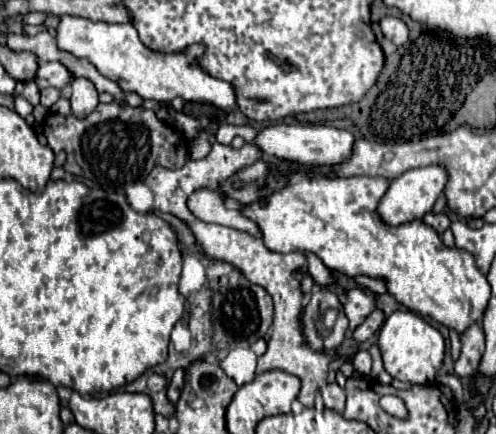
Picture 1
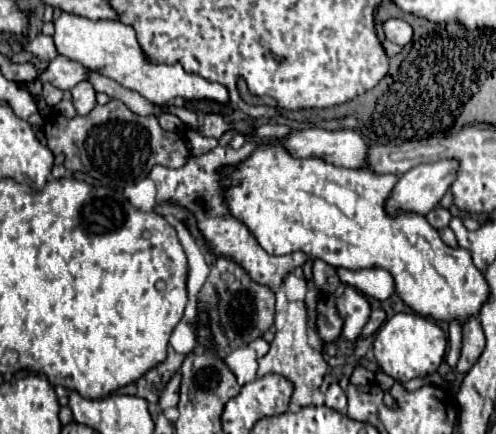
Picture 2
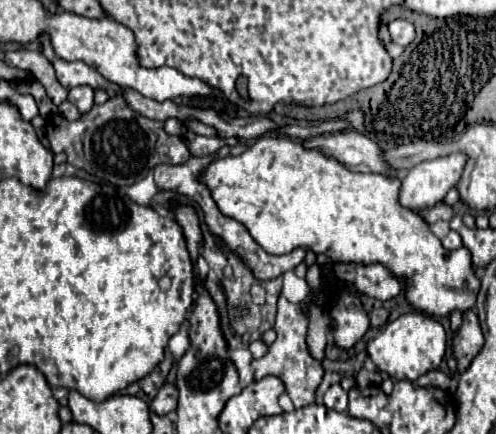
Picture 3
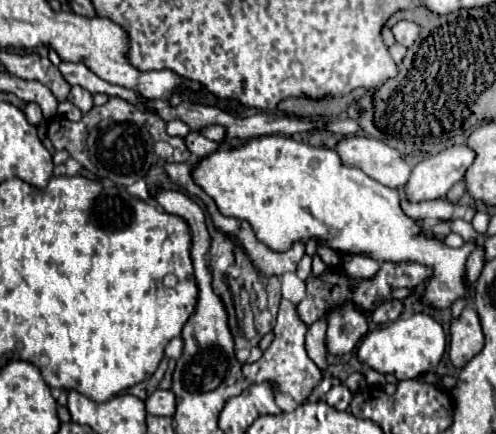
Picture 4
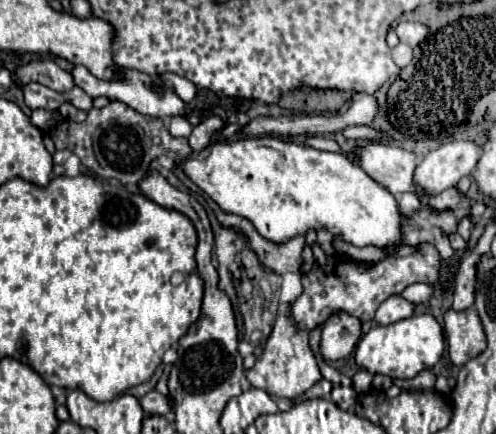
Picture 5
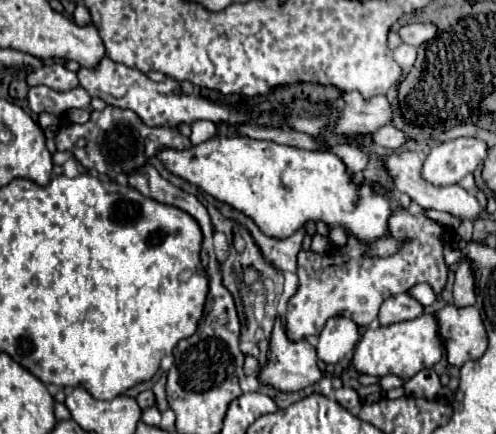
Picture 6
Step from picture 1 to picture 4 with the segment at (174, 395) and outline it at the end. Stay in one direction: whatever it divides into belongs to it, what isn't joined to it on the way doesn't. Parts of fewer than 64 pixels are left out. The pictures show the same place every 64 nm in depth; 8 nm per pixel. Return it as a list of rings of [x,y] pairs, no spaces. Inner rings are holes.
[[[156,390],[148,400],[146,400],[146,410],[148,414],[154,416],[172,416],[176,408],[176,398],[172,390]]]

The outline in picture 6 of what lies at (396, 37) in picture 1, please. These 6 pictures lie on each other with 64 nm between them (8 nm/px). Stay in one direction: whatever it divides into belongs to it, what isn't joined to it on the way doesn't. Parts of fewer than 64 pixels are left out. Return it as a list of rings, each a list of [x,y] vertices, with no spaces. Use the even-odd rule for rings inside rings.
[[[404,24],[398,30],[398,34],[406,44],[422,46],[424,42],[432,40],[432,36],[436,36],[436,26],[434,24]]]

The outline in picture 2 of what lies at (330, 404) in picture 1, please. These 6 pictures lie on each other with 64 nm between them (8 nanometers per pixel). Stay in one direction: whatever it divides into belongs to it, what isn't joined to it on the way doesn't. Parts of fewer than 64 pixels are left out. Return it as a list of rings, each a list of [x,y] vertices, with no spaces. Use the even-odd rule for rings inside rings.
[[[332,382],[326,390],[326,406],[336,412],[346,412],[346,394],[338,386],[338,382]]]

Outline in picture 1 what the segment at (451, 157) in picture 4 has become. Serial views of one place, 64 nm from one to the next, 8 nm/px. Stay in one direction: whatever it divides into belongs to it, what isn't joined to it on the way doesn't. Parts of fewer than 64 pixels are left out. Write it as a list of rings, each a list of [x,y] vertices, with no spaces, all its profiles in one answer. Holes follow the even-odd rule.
[[[424,166],[424,168],[414,168],[392,180],[388,186],[386,194],[382,196],[378,204],[378,216],[384,220],[388,226],[400,226],[412,220],[420,220],[424,214],[428,214],[436,202],[436,198],[442,194],[444,184],[448,180],[448,174],[442,166]]]

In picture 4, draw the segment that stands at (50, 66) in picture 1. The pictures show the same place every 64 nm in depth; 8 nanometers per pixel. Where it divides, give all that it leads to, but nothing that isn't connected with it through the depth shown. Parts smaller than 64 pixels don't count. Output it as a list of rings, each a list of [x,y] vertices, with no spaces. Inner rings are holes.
[[[60,62],[60,74],[64,76],[64,80],[68,80],[70,86],[82,86],[86,88],[88,92],[92,94],[98,94],[98,92],[104,92],[108,96],[118,96],[118,98],[124,98],[128,100],[130,104],[140,104],[144,102],[144,98],[134,92],[134,90],[128,90],[124,86],[116,86],[116,84],[108,84],[106,80],[100,80],[86,64],[68,64],[68,62]]]

